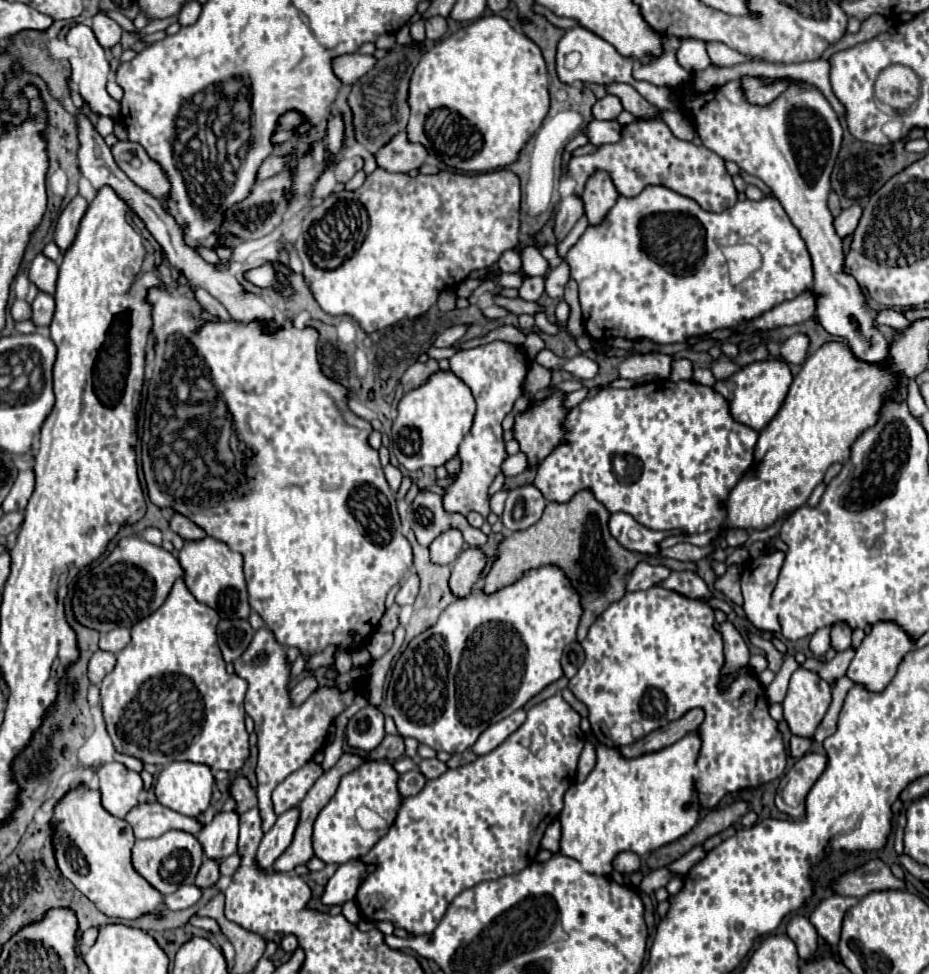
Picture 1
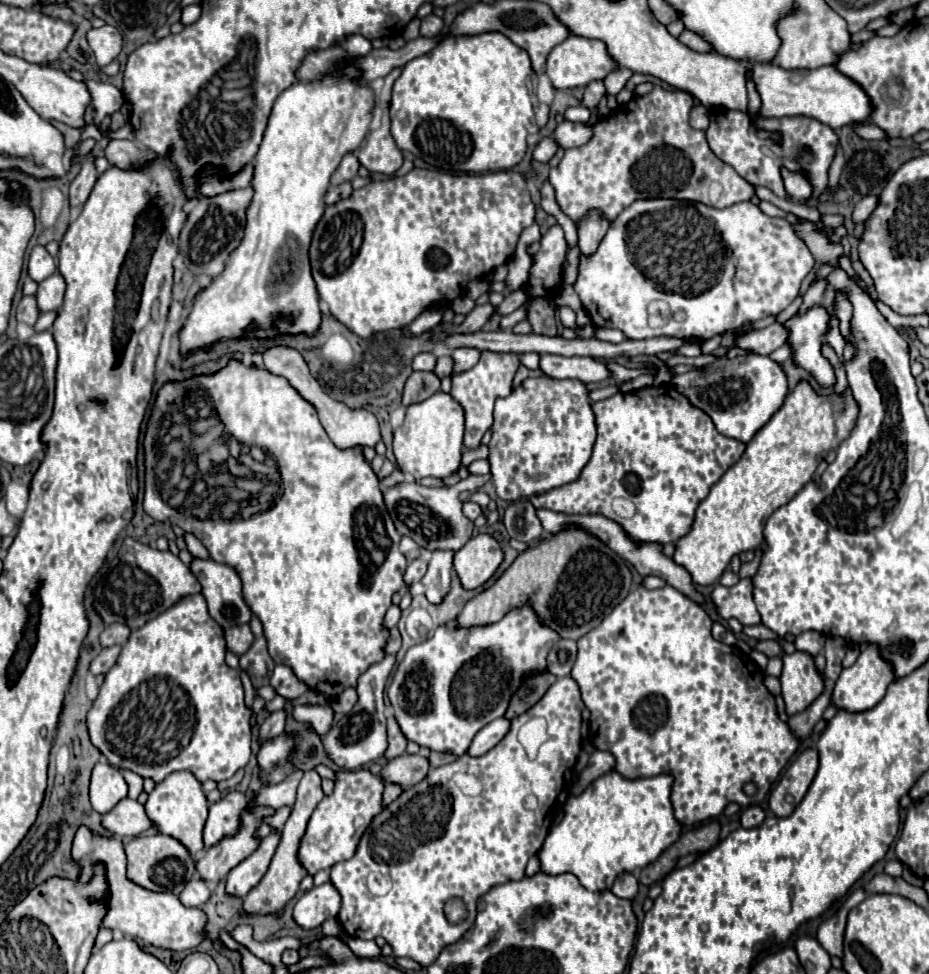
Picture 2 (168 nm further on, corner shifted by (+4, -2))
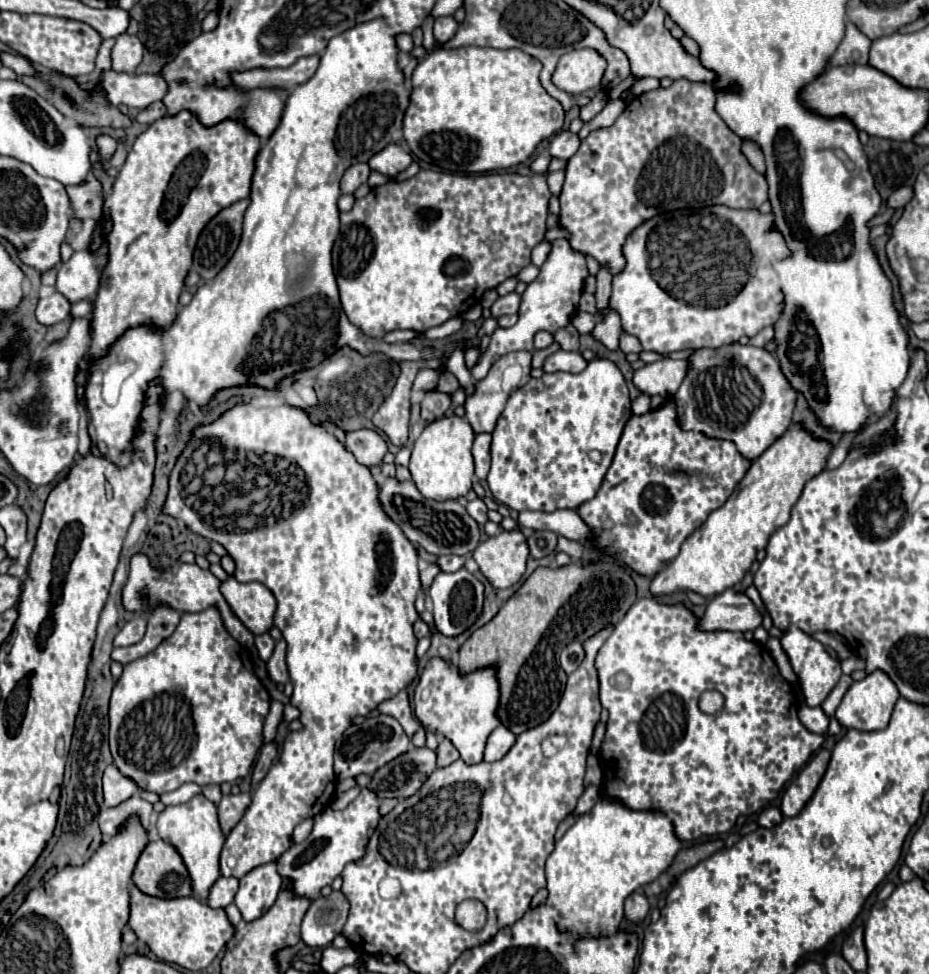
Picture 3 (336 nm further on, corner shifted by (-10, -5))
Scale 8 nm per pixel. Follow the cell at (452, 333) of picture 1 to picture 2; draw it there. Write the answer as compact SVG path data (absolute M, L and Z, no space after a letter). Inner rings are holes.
M490 304L476 306L476 308L466 316L466 320L464 320L460 326L456 326L456 332L458 332L458 334L478 332L478 330L488 322L488 318L490 318L492 314L494 314L494 306L490 306Z

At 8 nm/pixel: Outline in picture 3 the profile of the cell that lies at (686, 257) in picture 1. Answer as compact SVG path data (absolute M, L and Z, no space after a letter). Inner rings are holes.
M714 205L712 213L694 213L690 209L684 211L674 211L666 215L658 215L642 227L634 229L630 233L630 239L626 241L626 247L622 249L626 255L626 271L622 275L616 275L612 279L612 297L610 297L610 307L616 309L622 317L622 329L634 337L638 337L640 345L644 351L656 351L656 353L672 353L672 351L684 351L684 349L698 349L698 347L722 347L728 343L738 343L742 337L754 337L760 333L764 327L774 325L778 321L778 315L782 311L782 293L778 291L778 279L774 273L772 263L778 259L784 259L790 255L786 251L786 243L782 235L776 231L766 231L772 225L772 215L762 215L760 211L742 211L742 209L730 209L724 205Z

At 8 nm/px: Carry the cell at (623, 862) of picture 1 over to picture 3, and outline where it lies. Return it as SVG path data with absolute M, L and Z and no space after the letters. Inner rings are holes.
M634 893L624 903L624 917L632 925L640 925L644 921L644 917L648 915L648 909L650 909L650 905L648 905L646 897L642 893Z

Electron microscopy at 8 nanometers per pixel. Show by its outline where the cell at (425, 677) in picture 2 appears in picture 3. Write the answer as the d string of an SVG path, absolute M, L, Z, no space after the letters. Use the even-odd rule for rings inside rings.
M434 657L420 675L414 703L420 723L448 737L466 765L482 761L486 739L500 725L498 715L494 715L494 707L498 707L498 681L494 679L494 669L460 675L460 671L450 667L444 659Z

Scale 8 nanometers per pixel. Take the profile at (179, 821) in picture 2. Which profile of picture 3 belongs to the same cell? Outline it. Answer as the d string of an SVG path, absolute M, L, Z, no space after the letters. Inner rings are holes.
M204 795L192 797L188 803L166 807L158 815L158 835L174 845L174 849L180 853L190 881L192 881L192 895L198 897L200 901L208 899L208 891L214 885L214 881L220 877L220 867L218 867L218 857L224 845L224 833L218 825L218 815L216 815L216 805L208 801Z

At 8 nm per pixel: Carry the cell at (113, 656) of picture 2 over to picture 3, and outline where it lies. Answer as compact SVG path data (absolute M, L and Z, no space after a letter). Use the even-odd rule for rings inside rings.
M158 605L152 613L150 613L150 619L148 619L148 629L146 629L146 635L140 643L136 645L130 645L130 647L118 647L112 651L112 659L126 665L134 659L140 659L148 653L152 653L164 639L168 639L178 621L180 621L180 611L168 607L168 605Z

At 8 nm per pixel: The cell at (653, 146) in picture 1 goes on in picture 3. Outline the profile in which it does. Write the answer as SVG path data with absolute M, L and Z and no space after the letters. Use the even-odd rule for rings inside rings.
M676 79L670 87L634 97L612 127L590 131L578 153L568 159L566 181L560 193L560 227L570 233L570 247L576 253L594 257L600 265L618 275L626 267L622 245L644 221L676 209L702 209L726 205L732 209L758 209L768 199L768 183L742 153L742 139L734 135L714 111L716 95L710 83Z

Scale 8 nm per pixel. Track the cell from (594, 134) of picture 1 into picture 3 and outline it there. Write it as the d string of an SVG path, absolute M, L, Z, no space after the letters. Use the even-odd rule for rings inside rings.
M560 131L554 135L554 139L550 141L548 145L548 153L550 157L556 157L556 159L564 159L568 161L580 147L580 139L578 135L570 133L570 131Z

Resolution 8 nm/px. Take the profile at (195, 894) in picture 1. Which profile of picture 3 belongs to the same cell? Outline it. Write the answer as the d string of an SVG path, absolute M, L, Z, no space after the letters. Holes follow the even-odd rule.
M220 877L210 889L206 905L214 907L214 909L216 907L226 907L226 905L230 905L234 901L236 891L238 891L238 879L236 877L228 877L228 879Z

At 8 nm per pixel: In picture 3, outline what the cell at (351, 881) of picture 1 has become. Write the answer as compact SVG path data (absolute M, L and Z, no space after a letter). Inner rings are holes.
M342 891L330 897L318 897L310 903L302 921L302 941L312 949L324 949L342 931L348 917L348 903Z

